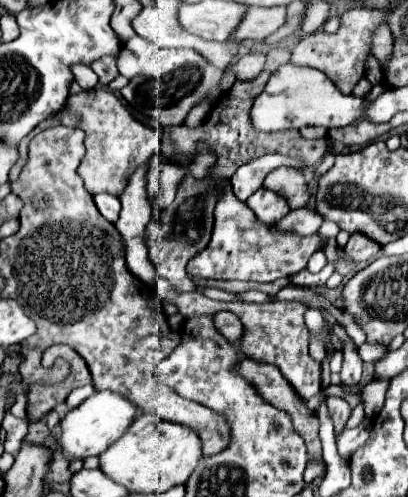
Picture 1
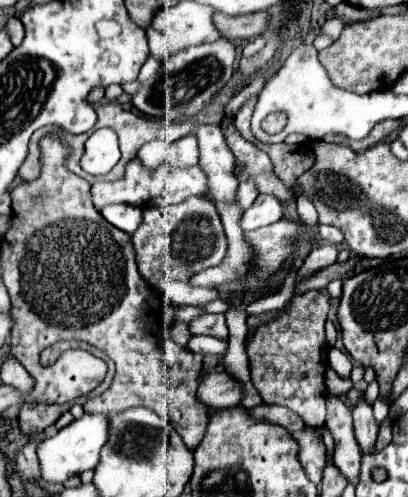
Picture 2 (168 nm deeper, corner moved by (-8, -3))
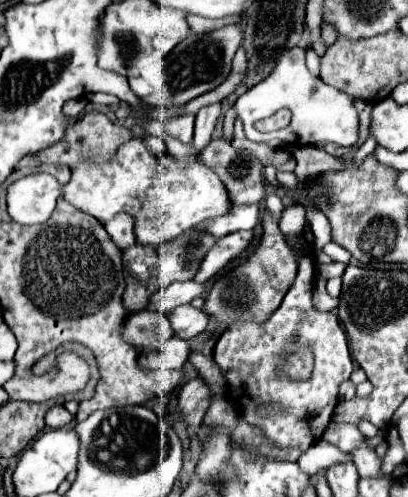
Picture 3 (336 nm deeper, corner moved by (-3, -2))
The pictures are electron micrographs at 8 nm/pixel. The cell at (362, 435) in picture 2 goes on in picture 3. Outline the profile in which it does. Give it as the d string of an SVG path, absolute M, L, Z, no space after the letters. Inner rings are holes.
M365 443L357 451L353 451L353 461L355 461L357 471L359 471L361 477L365 477L365 479L377 479L379 477L381 459Z

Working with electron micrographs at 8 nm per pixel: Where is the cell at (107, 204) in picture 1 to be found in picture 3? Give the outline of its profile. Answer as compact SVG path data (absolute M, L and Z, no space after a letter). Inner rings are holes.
M117 215L115 219L107 221L107 223L105 223L105 229L107 229L107 233L111 235L113 243L115 243L121 251L125 251L129 245L135 243L133 223L131 223L131 219L127 219L127 215Z

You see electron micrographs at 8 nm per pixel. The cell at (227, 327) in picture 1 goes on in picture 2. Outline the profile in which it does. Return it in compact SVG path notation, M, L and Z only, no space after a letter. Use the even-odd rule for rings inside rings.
M204 314L204 316L198 316L192 324L190 324L190 332L192 334L206 334L206 336L214 336L222 342L228 342L228 324L226 324L226 318L224 314Z

